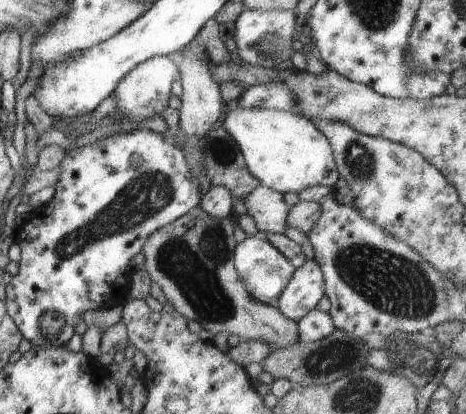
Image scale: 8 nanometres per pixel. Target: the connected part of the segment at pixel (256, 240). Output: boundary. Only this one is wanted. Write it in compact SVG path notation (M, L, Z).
M259 235L248 236L241 243L237 243L233 253L237 275L240 276L244 287L250 295L267 305L276 306L278 297L284 287L288 285L295 267L270 243Z

